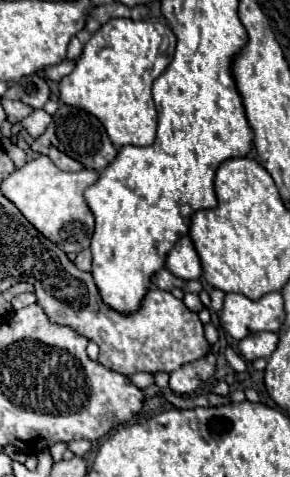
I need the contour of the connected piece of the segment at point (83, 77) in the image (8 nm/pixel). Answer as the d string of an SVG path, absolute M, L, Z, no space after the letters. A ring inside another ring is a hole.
M111 19L87 41L73 73L61 79L61 101L95 115L117 149L125 145L149 147L157 129L151 85L171 63L173 49L175 35L163 23Z

